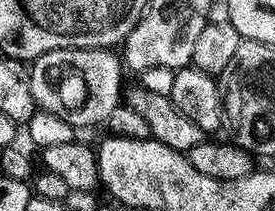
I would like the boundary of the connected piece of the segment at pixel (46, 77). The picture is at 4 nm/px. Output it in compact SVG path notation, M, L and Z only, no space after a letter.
M112 49L103 50L52 50L32 59L29 66L31 76L31 96L35 96L38 110L51 112L51 116L59 116L59 120L67 120L75 128L81 126L97 126L108 123L111 112L119 105L119 86L123 75L123 62L113 55Z

